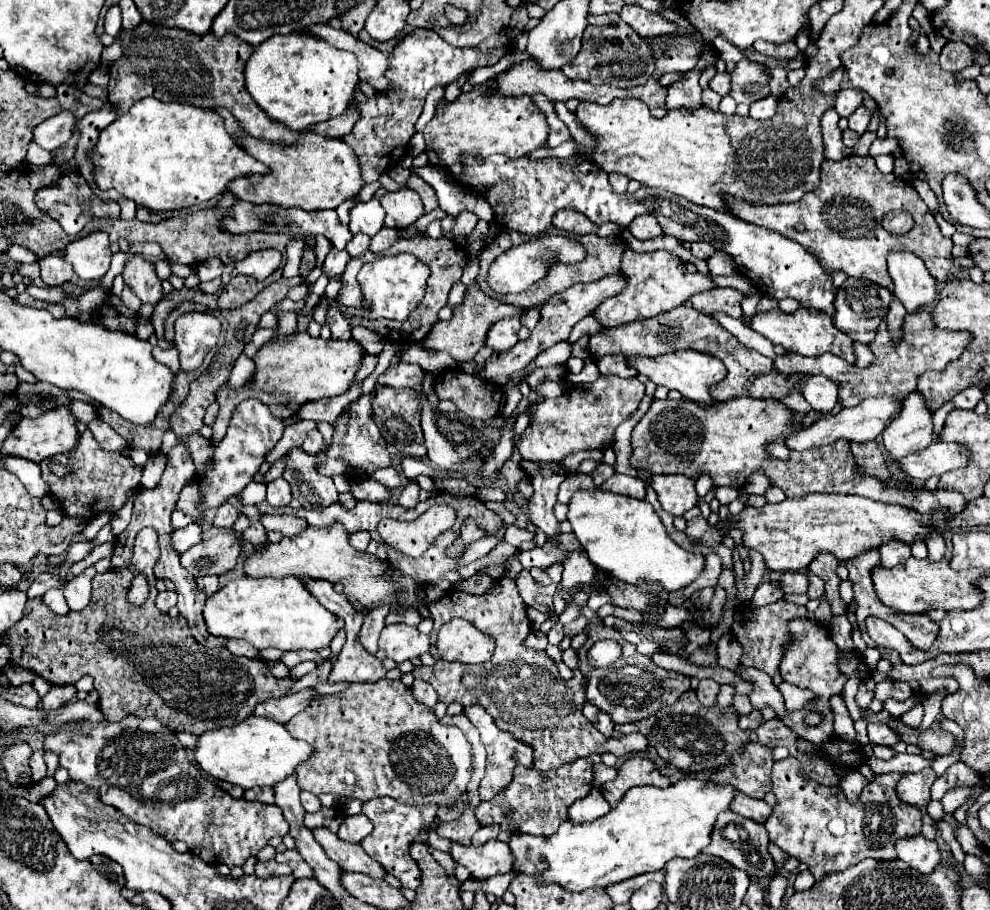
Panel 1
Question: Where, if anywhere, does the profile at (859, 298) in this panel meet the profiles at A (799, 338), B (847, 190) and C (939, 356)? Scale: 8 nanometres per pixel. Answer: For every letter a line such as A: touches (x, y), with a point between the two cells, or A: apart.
A: touches (841, 330)
B: touches (871, 281)
C: touches (876, 331)

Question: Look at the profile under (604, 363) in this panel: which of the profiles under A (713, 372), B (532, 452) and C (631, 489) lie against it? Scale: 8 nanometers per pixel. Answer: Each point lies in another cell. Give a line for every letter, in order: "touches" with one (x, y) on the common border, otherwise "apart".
A: touches (631, 366)
B: touches (618, 375)
C: apart

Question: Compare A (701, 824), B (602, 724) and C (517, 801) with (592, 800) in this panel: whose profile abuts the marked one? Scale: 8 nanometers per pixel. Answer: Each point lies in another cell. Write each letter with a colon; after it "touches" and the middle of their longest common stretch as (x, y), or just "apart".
A: touches (589, 821)
B: apart
C: touches (576, 801)

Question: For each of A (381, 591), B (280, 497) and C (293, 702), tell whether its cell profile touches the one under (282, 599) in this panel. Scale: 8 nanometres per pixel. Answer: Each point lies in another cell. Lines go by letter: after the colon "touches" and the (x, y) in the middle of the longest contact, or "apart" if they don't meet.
A: touches (277, 577)
B: apart
C: apart

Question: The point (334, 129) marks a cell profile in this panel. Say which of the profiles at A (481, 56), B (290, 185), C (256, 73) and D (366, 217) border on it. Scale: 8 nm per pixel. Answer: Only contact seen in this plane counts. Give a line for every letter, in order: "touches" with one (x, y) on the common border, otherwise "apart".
A: touches (355, 122)
B: touches (323, 135)
C: touches (333, 117)
D: apart

